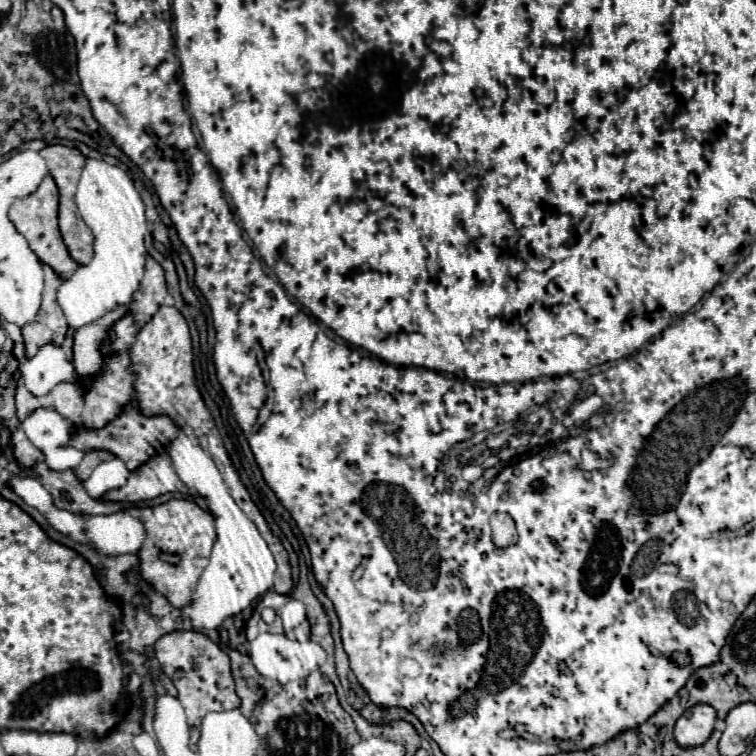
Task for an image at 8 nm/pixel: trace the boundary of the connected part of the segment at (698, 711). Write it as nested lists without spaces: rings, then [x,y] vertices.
[[[699,703],[693,709],[687,709],[675,725],[675,739],[683,747],[703,745],[715,729],[717,711],[709,703]]]

